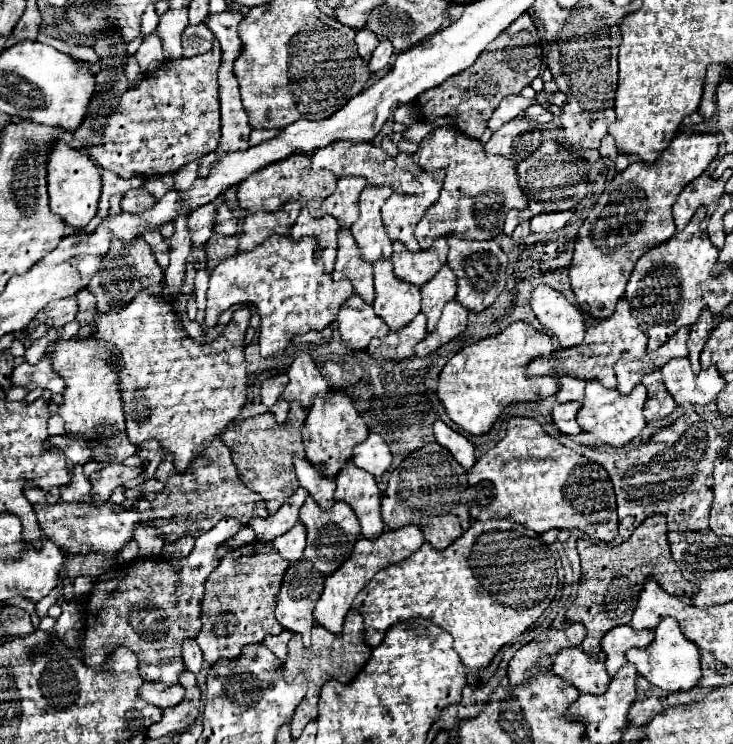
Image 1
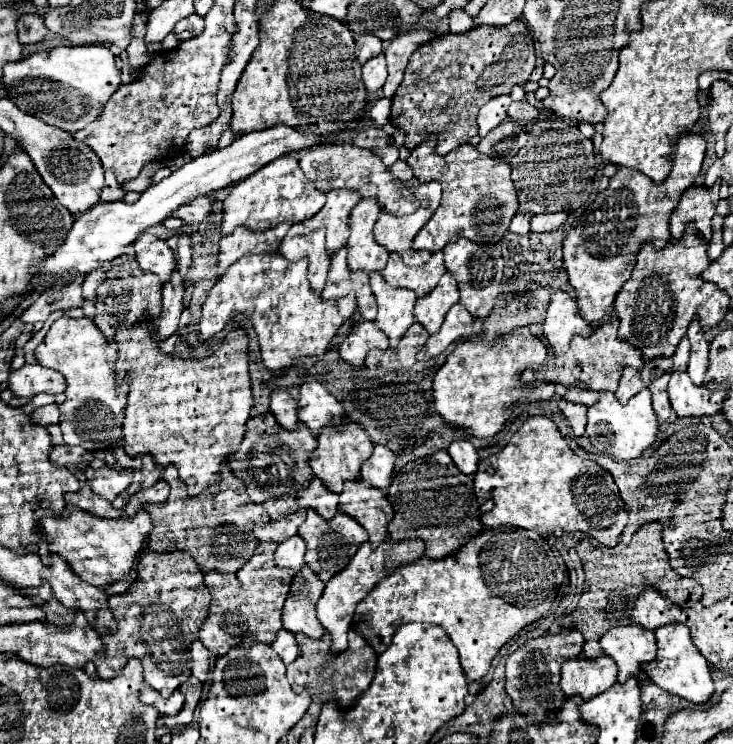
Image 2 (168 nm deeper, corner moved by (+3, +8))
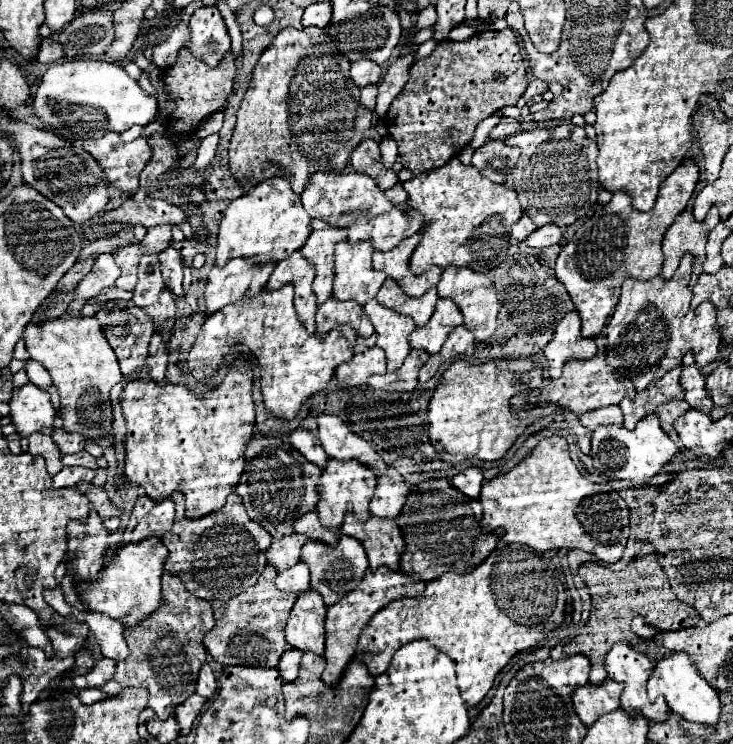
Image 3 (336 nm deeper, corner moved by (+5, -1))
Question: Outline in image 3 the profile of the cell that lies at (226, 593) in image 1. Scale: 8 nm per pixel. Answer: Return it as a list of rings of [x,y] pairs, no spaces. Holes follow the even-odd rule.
[[[268,565],[260,575],[260,581],[244,593],[236,595],[232,601],[210,601],[216,625],[206,633],[204,645],[218,663],[266,669],[278,665],[282,653],[288,649],[284,627],[298,597],[294,593],[280,593],[274,581],[276,571],[272,565]]]

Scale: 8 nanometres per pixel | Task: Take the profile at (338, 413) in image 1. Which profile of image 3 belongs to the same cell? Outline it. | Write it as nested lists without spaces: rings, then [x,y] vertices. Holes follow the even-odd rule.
[[[330,459],[328,467],[320,477],[320,509],[316,509],[322,525],[336,531],[340,537],[340,525],[344,523],[346,513],[352,511],[360,521],[366,521],[370,517],[368,503],[374,495],[374,489],[376,489],[376,475],[372,473],[372,469],[360,465],[358,461]]]

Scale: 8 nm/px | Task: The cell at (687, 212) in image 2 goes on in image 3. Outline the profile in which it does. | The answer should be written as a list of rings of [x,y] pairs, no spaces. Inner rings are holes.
[[[682,213],[680,219],[674,221],[674,225],[668,229],[662,241],[662,253],[664,253],[664,269],[662,269],[662,279],[672,279],[680,259],[686,253],[694,255],[694,265],[692,265],[692,279],[690,285],[696,283],[698,275],[702,273],[702,263],[704,263],[704,245],[706,245],[708,229],[704,223],[694,221],[690,213]]]

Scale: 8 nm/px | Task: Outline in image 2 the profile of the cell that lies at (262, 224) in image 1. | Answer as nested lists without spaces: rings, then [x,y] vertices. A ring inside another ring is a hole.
[[[282,222],[278,226],[272,226],[268,230],[250,230],[246,226],[238,226],[232,234],[224,236],[220,240],[220,256],[218,256],[218,276],[226,272],[230,264],[240,260],[246,254],[254,252],[276,252],[282,238],[290,230],[290,222]]]

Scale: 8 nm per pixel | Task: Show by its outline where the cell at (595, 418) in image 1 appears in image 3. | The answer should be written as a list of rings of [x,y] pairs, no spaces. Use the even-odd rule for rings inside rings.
[[[648,415],[644,417],[644,421],[640,421],[636,425],[634,431],[628,431],[624,427],[616,427],[616,425],[606,425],[606,427],[598,427],[592,433],[592,459],[594,459],[594,469],[602,475],[606,475],[608,481],[616,481],[616,479],[626,479],[632,481],[634,485],[648,485],[650,479],[658,473],[662,473],[664,465],[670,463],[676,453],[678,453],[678,445],[662,431],[658,417],[656,415]]]

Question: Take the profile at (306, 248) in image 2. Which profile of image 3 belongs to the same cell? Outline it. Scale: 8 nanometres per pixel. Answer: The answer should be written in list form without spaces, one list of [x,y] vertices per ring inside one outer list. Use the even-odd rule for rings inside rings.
[[[292,253],[292,257],[284,259],[280,265],[276,265],[274,273],[268,279],[266,289],[274,291],[288,283],[294,285],[294,305],[300,323],[306,327],[308,333],[316,331],[314,315],[316,315],[316,297],[312,297],[312,281],[314,281],[314,269],[304,261],[302,253]]]

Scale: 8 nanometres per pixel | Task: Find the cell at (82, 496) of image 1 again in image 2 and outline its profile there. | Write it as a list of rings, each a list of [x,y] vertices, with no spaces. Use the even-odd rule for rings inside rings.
[[[88,480],[82,482],[82,488],[78,492],[66,492],[64,494],[64,500],[68,504],[74,504],[76,508],[80,510],[86,510],[90,514],[96,514],[96,516],[102,516],[102,518],[116,518],[116,516],[122,516],[122,510],[114,510],[110,506],[108,500],[100,498],[88,484]]]

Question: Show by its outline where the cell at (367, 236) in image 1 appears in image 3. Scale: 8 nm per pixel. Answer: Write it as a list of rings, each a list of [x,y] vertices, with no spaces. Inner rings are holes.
[[[342,241],[336,245],[334,253],[334,299],[336,301],[356,301],[366,305],[374,299],[382,287],[386,273],[376,273],[372,269],[372,245],[348,245]]]

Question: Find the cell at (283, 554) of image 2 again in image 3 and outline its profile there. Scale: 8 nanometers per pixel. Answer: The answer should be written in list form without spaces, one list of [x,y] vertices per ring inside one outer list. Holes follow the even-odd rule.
[[[300,561],[292,569],[278,573],[276,587],[284,593],[298,593],[298,595],[310,591],[310,571],[308,571],[308,567]]]

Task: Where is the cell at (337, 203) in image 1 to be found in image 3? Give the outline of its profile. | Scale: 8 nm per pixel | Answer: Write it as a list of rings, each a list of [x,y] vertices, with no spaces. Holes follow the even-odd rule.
[[[320,219],[312,221],[312,233],[306,241],[306,245],[300,249],[304,259],[314,265],[316,277],[312,291],[316,295],[318,305],[328,301],[332,297],[332,261],[334,261],[334,247],[336,243],[344,241],[348,237],[348,229],[332,229],[330,225],[324,225]]]

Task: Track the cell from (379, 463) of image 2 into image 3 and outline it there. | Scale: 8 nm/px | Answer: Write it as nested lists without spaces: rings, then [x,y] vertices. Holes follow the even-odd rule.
[[[388,467],[388,477],[378,477],[376,493],[370,501],[370,513],[374,517],[388,517],[388,519],[400,517],[410,491],[412,489],[404,483],[404,477],[396,473],[396,469]]]

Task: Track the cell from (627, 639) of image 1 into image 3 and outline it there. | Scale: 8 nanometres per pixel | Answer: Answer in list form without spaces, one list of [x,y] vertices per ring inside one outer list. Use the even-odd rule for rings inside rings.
[[[616,643],[612,647],[612,651],[606,655],[606,671],[608,671],[608,677],[612,681],[620,681],[624,683],[624,693],[622,693],[622,709],[626,709],[626,713],[630,717],[636,717],[636,715],[642,715],[644,719],[648,719],[650,723],[662,723],[666,721],[668,717],[668,705],[666,703],[650,703],[648,701],[648,695],[646,695],[646,685],[648,685],[648,679],[654,671],[654,661],[648,659],[644,653],[638,653],[634,651],[630,645],[626,643]]]

